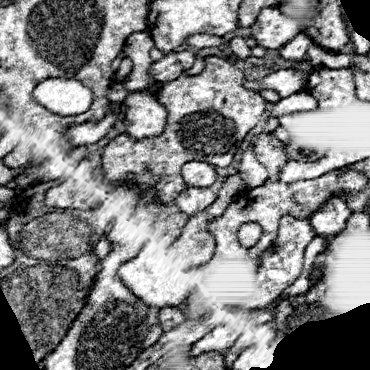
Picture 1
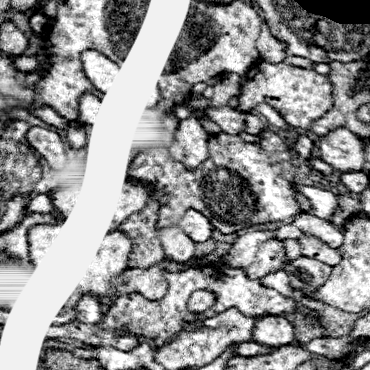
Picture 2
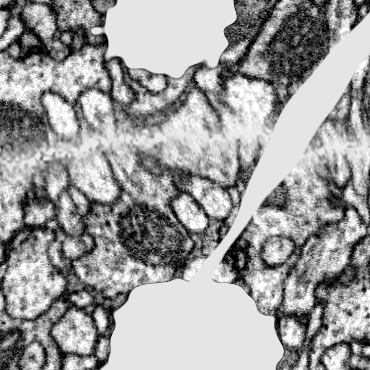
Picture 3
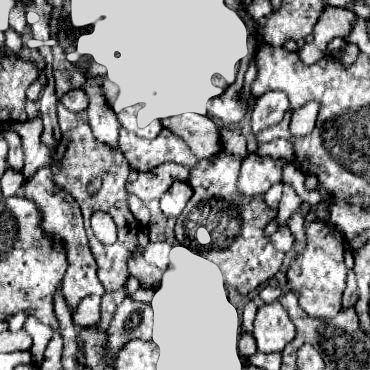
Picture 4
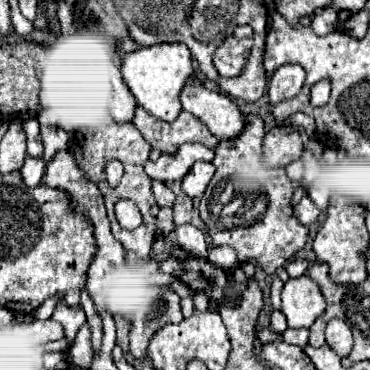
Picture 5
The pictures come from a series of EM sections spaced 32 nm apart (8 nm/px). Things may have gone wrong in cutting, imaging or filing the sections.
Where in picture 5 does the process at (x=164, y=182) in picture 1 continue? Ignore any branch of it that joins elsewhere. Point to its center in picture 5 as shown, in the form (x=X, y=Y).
(x=246, y=206)

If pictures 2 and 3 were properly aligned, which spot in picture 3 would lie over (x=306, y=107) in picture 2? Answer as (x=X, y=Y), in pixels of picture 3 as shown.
(x=41, y=295)

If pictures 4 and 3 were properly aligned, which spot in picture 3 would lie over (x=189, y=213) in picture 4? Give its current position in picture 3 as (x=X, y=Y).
(x=174, y=227)

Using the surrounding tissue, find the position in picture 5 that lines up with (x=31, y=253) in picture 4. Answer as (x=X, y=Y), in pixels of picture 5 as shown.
(x=56, y=242)

